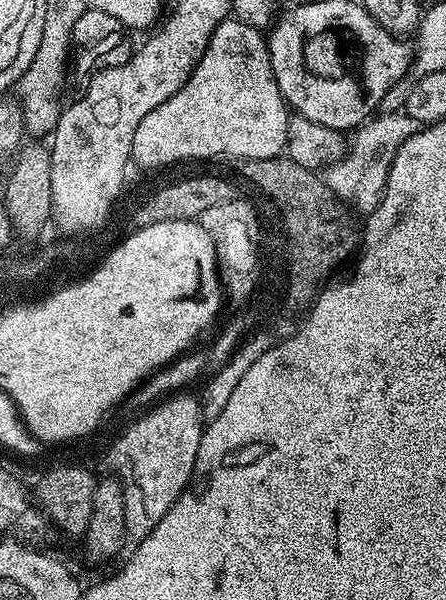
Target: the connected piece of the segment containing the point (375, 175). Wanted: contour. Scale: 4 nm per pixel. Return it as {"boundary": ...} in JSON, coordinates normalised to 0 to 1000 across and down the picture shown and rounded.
{"boundary":[[[868,190],[825,198],[794,222],[796,235],[785,235],[769,263],[735,278],[729,287],[729,305],[740,325],[762,327],[758,332],[771,342],[789,348],[807,347],[814,357],[830,355],[859,335],[859,315],[868,310],[868,292],[881,277],[888,252],[935,217],[928,205],[877,207],[877,200],[879,195]]]}

